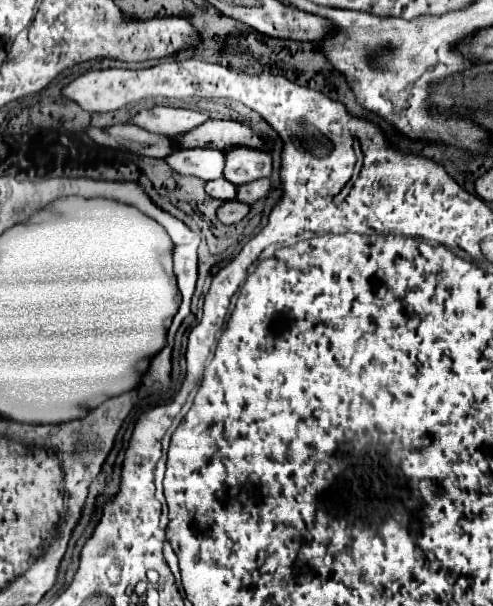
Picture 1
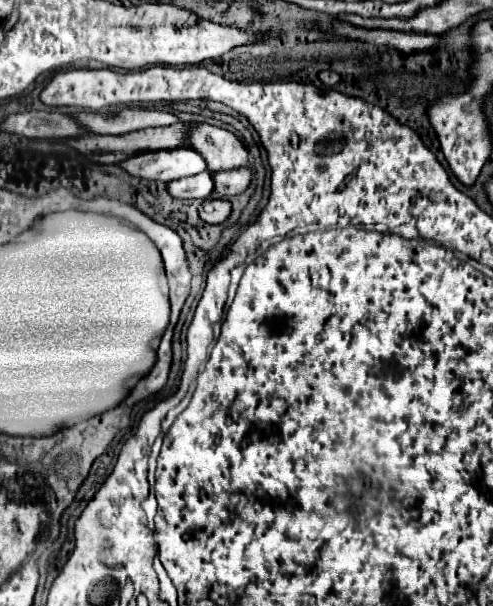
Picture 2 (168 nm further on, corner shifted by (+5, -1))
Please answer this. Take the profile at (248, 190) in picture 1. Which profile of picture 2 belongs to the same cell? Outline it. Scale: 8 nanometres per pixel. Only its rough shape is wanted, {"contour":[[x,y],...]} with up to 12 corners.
{"contour":[[251,170],[217,172],[215,192],[237,196],[251,184]]}

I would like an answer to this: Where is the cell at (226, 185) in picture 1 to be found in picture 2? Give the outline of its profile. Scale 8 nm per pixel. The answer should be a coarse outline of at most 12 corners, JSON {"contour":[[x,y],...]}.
{"contour":[[213,174],[189,176],[169,184],[175,198],[209,198]]}

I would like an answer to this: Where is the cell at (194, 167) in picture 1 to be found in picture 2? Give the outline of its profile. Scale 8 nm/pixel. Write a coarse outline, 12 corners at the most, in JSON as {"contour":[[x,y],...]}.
{"contour":[[197,150],[141,152],[121,162],[131,176],[173,182],[205,172]]}

